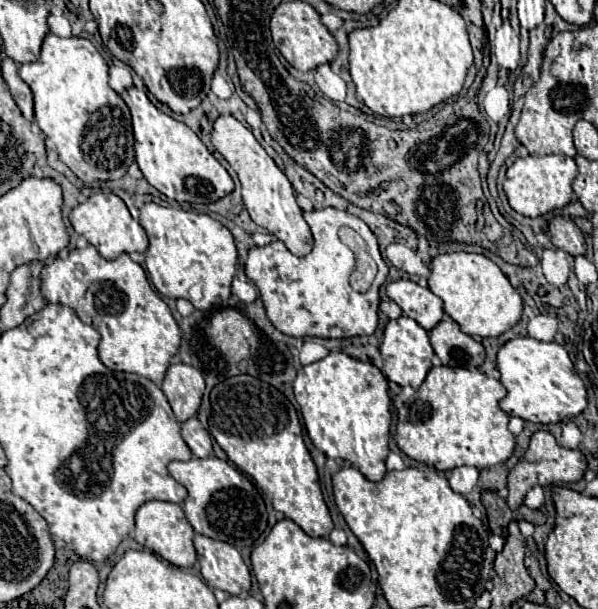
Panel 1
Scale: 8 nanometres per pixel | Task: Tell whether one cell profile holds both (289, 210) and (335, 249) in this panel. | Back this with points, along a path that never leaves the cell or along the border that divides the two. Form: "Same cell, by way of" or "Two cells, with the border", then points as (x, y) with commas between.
Two cells, with the border (277, 239), (281, 240), (295, 256), (303, 257), (310, 254), (314, 246), (314, 236), (304, 220), (304, 212)

